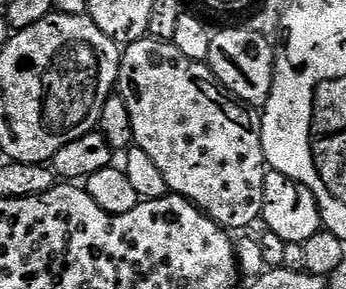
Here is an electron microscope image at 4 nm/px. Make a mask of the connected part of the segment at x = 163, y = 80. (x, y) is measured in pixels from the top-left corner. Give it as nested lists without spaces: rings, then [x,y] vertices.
[[[137,40],[121,53],[116,91],[127,102],[127,114],[131,114],[133,144],[155,162],[172,195],[190,200],[226,230],[245,228],[261,220],[267,165],[261,145],[258,109],[232,96],[215,78],[208,63],[179,54],[176,46],[167,40]]]

